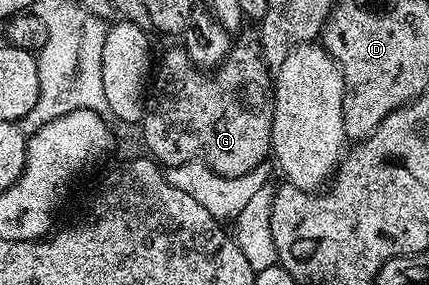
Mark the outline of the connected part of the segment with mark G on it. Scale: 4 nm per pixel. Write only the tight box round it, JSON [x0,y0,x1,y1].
[141,42,273,177]

